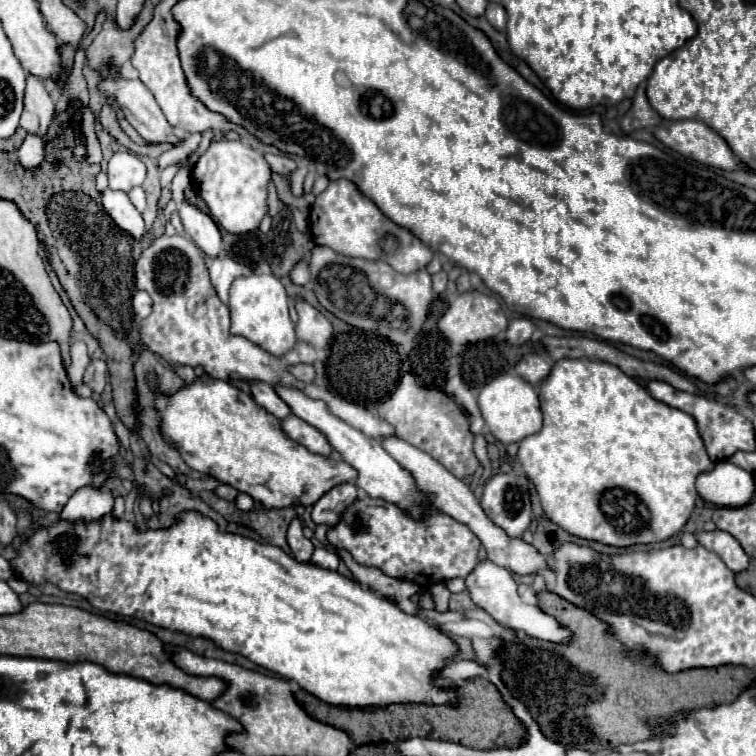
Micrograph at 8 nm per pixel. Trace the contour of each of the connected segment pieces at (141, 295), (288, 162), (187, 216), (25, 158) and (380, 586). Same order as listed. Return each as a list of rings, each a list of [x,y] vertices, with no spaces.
[[[135,291],[131,303],[133,303],[135,319],[143,319],[143,317],[147,317],[147,315],[151,313],[151,309],[153,309],[151,297],[149,297],[149,293],[145,293],[145,291]]]
[[[267,155],[265,159],[267,159],[269,167],[273,171],[281,173],[281,175],[289,175],[297,167],[297,163],[293,161],[293,157],[289,157],[289,155]]]
[[[183,199],[183,203],[179,205],[179,215],[181,215],[187,235],[195,241],[195,245],[201,251],[205,251],[211,257],[215,257],[223,251],[219,225],[213,221],[211,215],[207,215],[205,211],[195,207],[187,199]]]
[[[27,133],[23,145],[17,149],[17,155],[19,155],[19,161],[25,169],[35,169],[39,167],[39,163],[45,159],[43,155],[43,145],[45,145],[45,139],[37,133]]]
[[[341,549],[337,551],[337,555],[345,561],[345,565],[349,567],[349,571],[353,573],[353,579],[365,587],[371,589],[373,593],[381,595],[381,597],[411,597],[413,593],[419,591],[419,585],[411,583],[411,581],[403,581],[403,579],[393,579],[389,575],[385,575],[383,571],[375,569],[375,567],[365,567],[353,561],[353,557]]]

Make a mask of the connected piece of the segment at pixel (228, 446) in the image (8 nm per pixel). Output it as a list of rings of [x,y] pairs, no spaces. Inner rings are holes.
[[[203,375],[179,387],[173,395],[155,393],[155,409],[161,419],[161,437],[179,451],[191,469],[251,495],[267,509],[293,503],[307,507],[337,483],[355,483],[353,467],[339,459],[315,455],[291,441],[277,417],[265,413],[251,395],[227,381]]]

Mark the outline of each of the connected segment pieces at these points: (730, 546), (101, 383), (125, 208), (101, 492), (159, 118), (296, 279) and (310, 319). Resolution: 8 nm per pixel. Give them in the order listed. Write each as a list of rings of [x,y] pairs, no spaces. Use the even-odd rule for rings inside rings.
[[[721,529],[699,531],[699,533],[695,533],[695,539],[705,549],[715,551],[733,573],[739,573],[739,571],[747,569],[749,557],[745,555],[739,541],[733,535],[729,535],[727,531],[721,531]]]
[[[91,359],[89,367],[85,369],[83,375],[83,383],[87,387],[91,387],[95,393],[101,393],[105,387],[105,373],[107,373],[107,365],[101,359]]]
[[[107,189],[103,193],[99,193],[99,199],[101,199],[101,205],[105,207],[105,211],[113,217],[113,221],[123,229],[127,231],[131,237],[135,239],[141,239],[145,235],[145,223],[143,223],[143,217],[141,213],[133,207],[133,203],[129,201],[127,193],[125,191],[113,191],[113,189]]]
[[[85,485],[73,493],[61,511],[61,519],[67,521],[97,521],[113,509],[113,493],[105,487]]]
[[[113,77],[113,79],[103,79],[101,83],[101,91],[107,95],[109,101],[113,101],[115,105],[119,105],[119,109],[123,111],[125,119],[135,127],[135,131],[149,143],[171,143],[171,145],[179,145],[183,139],[179,137],[179,133],[167,123],[165,115],[161,113],[161,107],[157,105],[153,93],[149,93],[149,89],[141,83],[141,81],[127,81],[123,77]]]
[[[301,259],[293,269],[291,269],[291,279],[297,285],[305,285],[309,281],[309,265],[307,259]]]
[[[303,297],[295,299],[295,309],[299,313],[297,339],[301,339],[313,347],[325,347],[333,337],[333,327],[325,319],[325,315],[321,311],[317,311],[313,305],[309,305]]]

